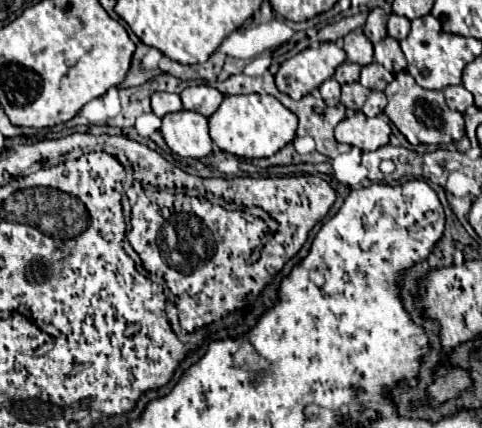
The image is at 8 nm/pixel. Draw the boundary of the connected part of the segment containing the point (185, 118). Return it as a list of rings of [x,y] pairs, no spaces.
[[[189,110],[167,114],[161,124],[167,146],[183,158],[205,158],[211,154],[211,138],[207,118]]]

